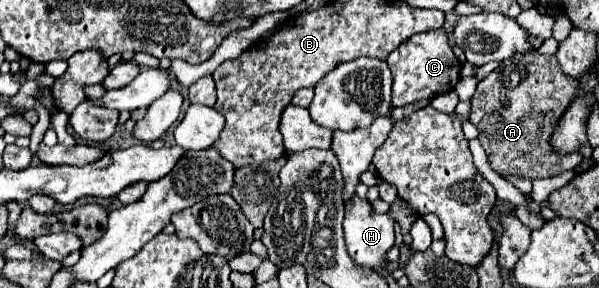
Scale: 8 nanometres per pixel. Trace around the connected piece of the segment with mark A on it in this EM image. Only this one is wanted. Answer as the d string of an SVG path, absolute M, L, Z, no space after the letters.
M537 52L537 60L533 58L533 66L511 66L511 62L503 62L499 68L495 68L493 72L489 72L489 74L477 84L477 92L475 92L475 96L471 98L471 116L469 116L469 120L477 126L481 146L483 146L483 150L487 152L489 164L491 164L491 168L493 168L497 174L501 174L501 176L511 176L511 174L515 174L515 176L521 176L521 178L531 178L531 180L535 180L535 178L557 176L557 174L561 174L561 172L565 172L565 170L573 170L575 166L581 164L581 160L583 160L581 154L557 156L557 154L551 150L551 146L549 146L549 138L551 138L551 134L553 134L553 120L555 120L555 124L557 124L557 120L561 118L561 114L567 110L567 106L571 104L571 100L577 96L577 86L579 86L577 80L571 78L571 76L567 76L567 74L561 70L561 66L559 66L559 62L557 62L555 56L551 56L551 54L541 54L541 52Z

